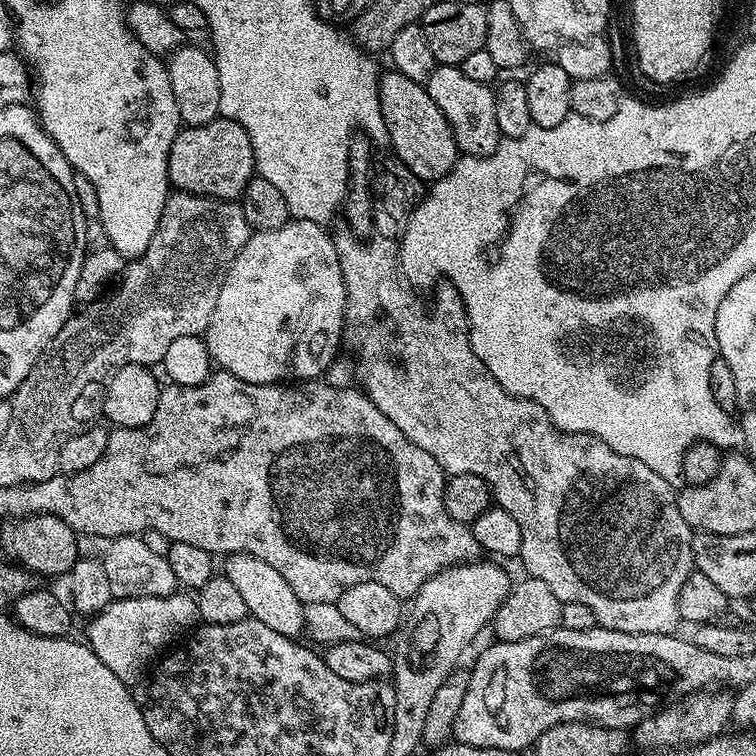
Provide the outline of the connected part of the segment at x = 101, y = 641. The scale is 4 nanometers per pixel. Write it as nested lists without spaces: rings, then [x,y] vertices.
[[[180,590],[170,596],[113,598],[102,611],[87,621],[89,624],[86,643],[94,650],[94,654],[98,654],[99,660],[114,673],[114,678],[118,678],[123,684],[135,686],[149,671],[153,661],[169,645],[179,641],[197,623],[197,620],[195,599]]]

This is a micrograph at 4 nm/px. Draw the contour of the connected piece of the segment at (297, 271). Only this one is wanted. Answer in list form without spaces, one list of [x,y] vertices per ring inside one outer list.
[[[295,218],[281,228],[266,230],[265,232],[253,231],[248,237],[246,246],[238,250],[226,278],[222,282],[222,290],[218,290],[218,302],[214,305],[214,314],[210,318],[210,326],[202,334],[204,345],[208,348],[208,355],[212,357],[213,365],[217,369],[234,374],[234,378],[242,378],[242,382],[255,384],[279,384],[281,382],[312,382],[327,373],[332,361],[337,359],[339,348],[342,348],[344,334],[344,307],[346,306],[346,290],[342,270],[336,253],[336,242],[331,235],[328,236],[321,225],[306,222]]]

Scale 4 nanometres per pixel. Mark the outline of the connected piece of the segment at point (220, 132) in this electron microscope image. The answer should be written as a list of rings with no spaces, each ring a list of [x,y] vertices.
[[[217,118],[202,126],[181,127],[168,151],[168,182],[175,191],[239,201],[256,172],[250,134],[236,120]]]

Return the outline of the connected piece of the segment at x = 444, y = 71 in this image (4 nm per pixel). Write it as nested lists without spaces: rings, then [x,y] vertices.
[[[442,64],[430,74],[426,82],[430,98],[442,110],[446,122],[456,139],[456,147],[465,157],[487,158],[498,150],[502,139],[498,130],[498,117],[494,114],[495,91],[482,82],[474,82],[460,67],[454,64]]]

